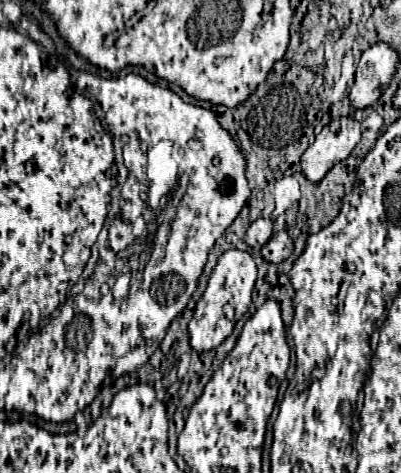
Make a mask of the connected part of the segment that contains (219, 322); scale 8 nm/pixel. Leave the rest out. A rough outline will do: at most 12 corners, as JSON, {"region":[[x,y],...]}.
{"region":[[251,253],[219,257],[189,323],[195,351],[215,349],[249,311]]}

